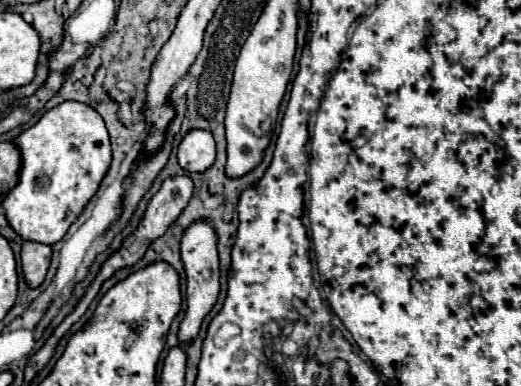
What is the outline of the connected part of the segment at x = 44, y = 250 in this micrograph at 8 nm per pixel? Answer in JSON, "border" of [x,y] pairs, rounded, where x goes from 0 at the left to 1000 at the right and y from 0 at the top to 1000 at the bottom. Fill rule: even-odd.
{"border":[[[44,627],[40,684],[44,684],[48,725],[60,746],[83,731],[94,679],[98,679],[98,637],[75,632],[75,627]]]}

